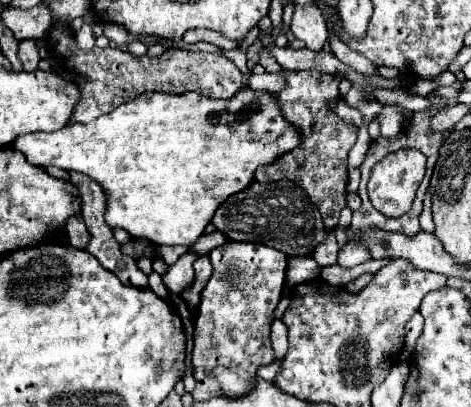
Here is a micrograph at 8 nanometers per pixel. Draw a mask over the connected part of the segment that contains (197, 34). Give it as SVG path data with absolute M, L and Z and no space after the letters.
M205 28L189 30L189 32L183 36L183 42L187 42L187 44L201 42L201 40L203 40L203 42L217 44L217 46L221 46L221 48L225 48L225 50L231 50L231 48L237 48L237 46L239 46L237 42L233 42L233 40L225 38L223 34L219 34L219 32L213 32L213 30L205 30Z

